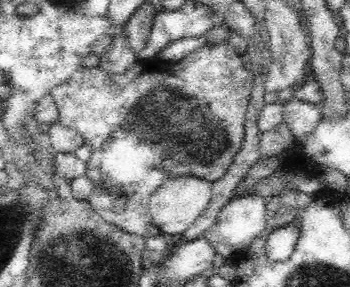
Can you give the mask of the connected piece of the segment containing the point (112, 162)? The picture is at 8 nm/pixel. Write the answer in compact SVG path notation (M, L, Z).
M219 42L219 44L208 44L197 48L188 56L179 60L179 62L169 62L163 60L161 57L155 56L153 59L143 61L141 58L135 62L129 70L122 74L109 74L101 70L93 60L88 62L85 66L81 66L66 82L57 86L51 92L56 107L58 108L58 121L66 126L66 128L74 129L82 138L84 143L91 146L93 149L90 159L87 162L87 172L84 174L87 178L93 181L94 189L87 200L93 210L101 215L101 218L109 224L118 226L121 230L129 234L147 235L147 228L152 224L147 206L149 204L151 194L157 190L157 186L167 180L167 178L175 178L177 176L196 176L197 178L204 178L209 182L219 180L226 170L229 168L231 162L241 146L245 138L245 119L249 104L249 97L253 90L253 82L256 79L256 74L246 70L244 63L245 57L235 52L229 44Z

